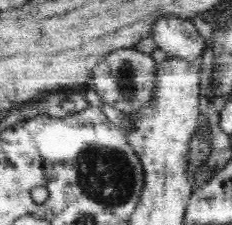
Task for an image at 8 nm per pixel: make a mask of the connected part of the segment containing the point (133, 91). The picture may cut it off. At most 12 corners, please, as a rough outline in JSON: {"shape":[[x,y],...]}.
{"shape":[[116,49],[90,75],[102,101],[139,113],[154,96],[155,60]]}

